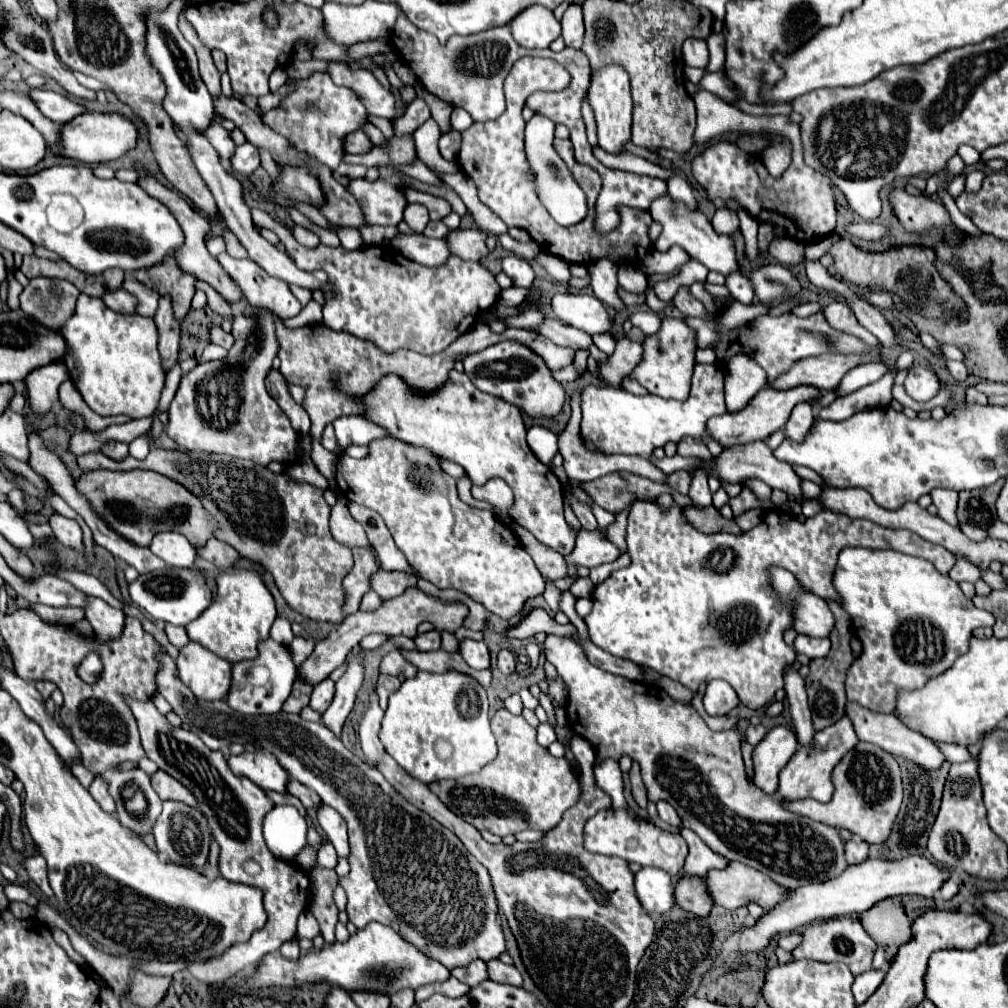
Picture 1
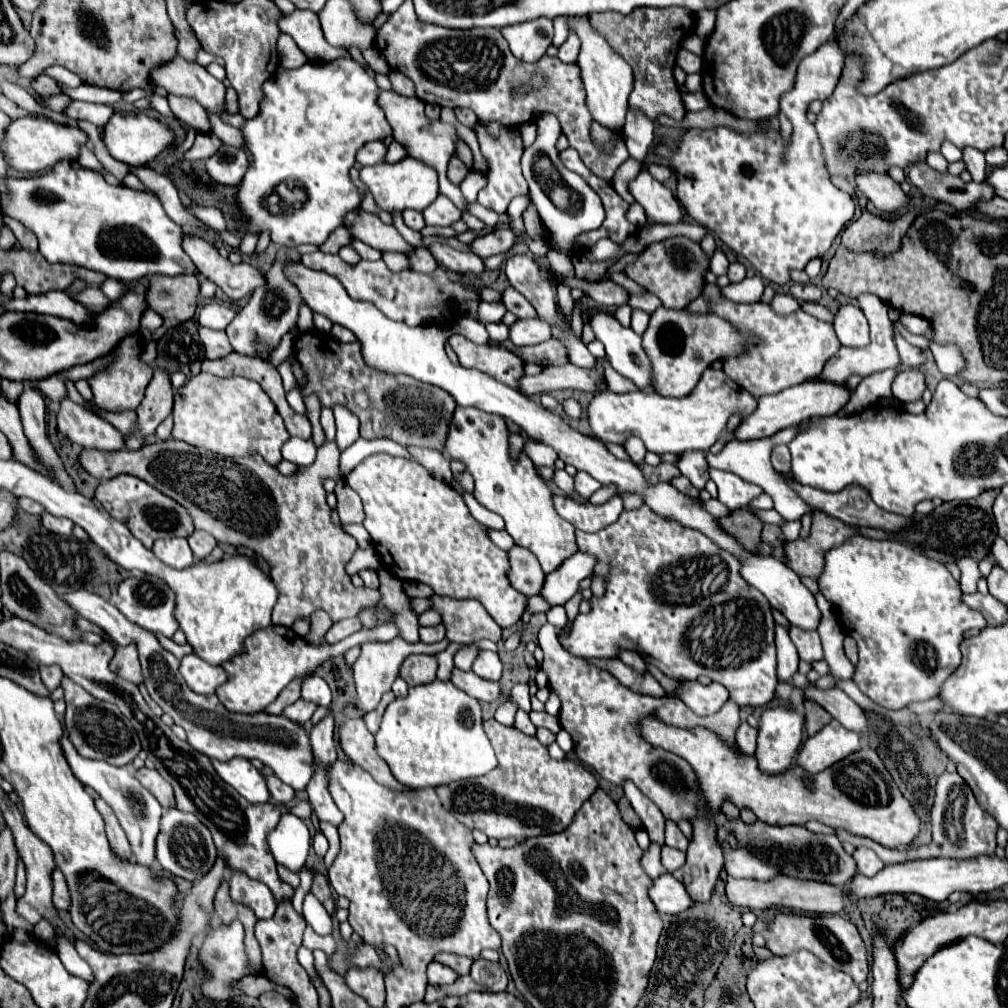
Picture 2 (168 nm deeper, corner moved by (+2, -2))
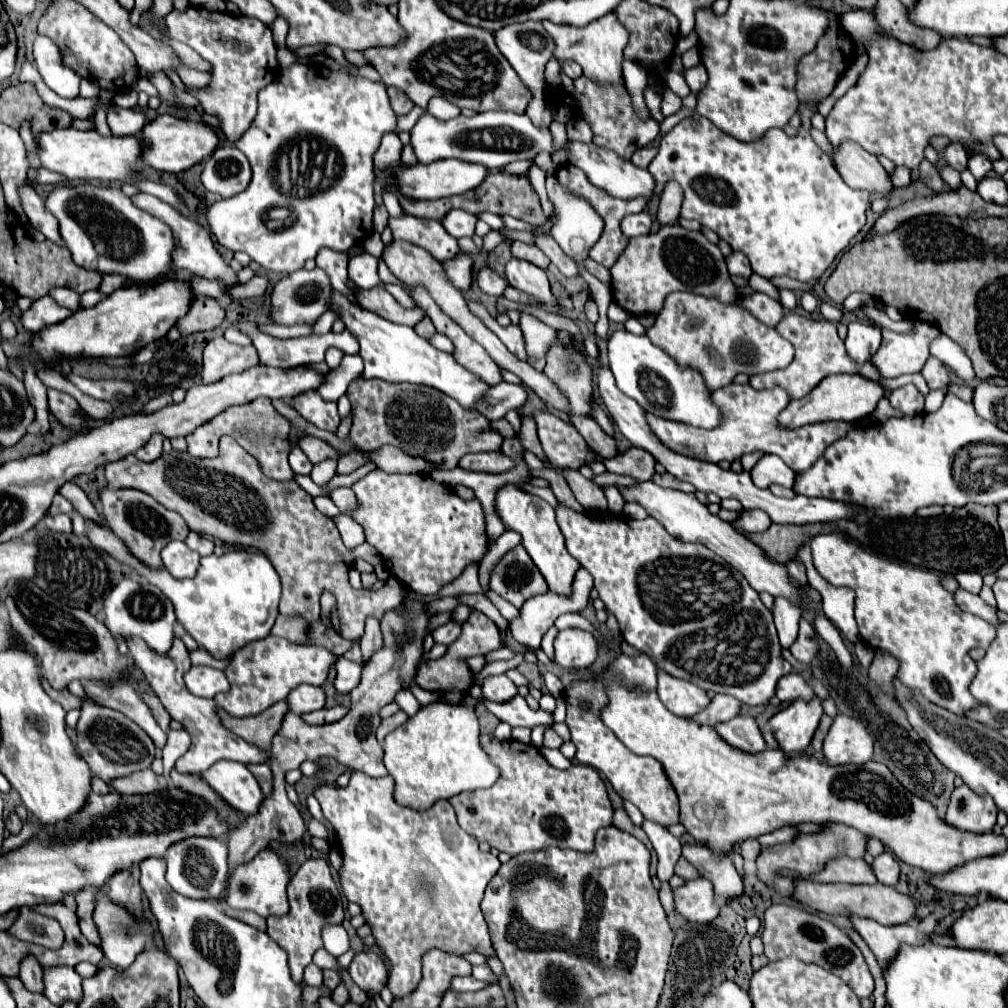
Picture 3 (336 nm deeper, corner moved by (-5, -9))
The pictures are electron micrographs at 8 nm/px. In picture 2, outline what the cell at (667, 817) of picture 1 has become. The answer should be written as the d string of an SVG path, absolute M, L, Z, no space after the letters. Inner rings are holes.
M667 820L667 828L665 828L665 844L671 846L671 848L677 848L677 850L681 850L681 852L685 852L687 846L689 846L689 838L683 836L683 832L677 828L675 822L669 822L669 820Z

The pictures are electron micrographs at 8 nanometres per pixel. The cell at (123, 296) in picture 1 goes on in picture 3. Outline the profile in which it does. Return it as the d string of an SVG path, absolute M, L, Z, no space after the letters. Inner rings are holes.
M58 287L58 289L52 289L50 295L52 295L52 299L54 299L58 305L62 305L62 307L66 307L66 309L70 309L70 311L78 311L78 309L80 309L80 295L78 295L76 291L72 291L72 289Z

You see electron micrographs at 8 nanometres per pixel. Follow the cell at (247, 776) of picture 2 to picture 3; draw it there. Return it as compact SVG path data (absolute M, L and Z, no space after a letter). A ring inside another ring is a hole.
M218 761L208 771L204 771L202 777L224 801L228 801L228 805L240 809L244 815L256 813L264 801L256 777L252 777L244 763Z

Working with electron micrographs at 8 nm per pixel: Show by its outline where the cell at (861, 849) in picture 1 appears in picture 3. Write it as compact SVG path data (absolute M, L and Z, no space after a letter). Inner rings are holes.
M882 853L882 855L874 857L874 861L872 861L872 871L874 871L876 879L878 879L882 885L896 885L896 883L898 883L900 867L898 867L896 859L894 859L890 853Z

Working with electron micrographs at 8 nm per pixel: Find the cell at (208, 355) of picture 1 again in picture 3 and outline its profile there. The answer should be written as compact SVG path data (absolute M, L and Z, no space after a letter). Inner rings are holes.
M304 433L304 437L300 437L298 447L306 453L306 457L308 457L312 463L318 463L318 461L322 461L322 459L326 459L326 457L334 457L334 459L338 457L338 453L336 453L328 443L324 443L324 441L318 439L318 437L306 435L306 433Z

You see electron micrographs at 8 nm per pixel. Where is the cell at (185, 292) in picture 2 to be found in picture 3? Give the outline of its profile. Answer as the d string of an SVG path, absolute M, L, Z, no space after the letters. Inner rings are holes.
M204 297L204 301L194 299L190 303L188 313L176 323L180 335L190 335L196 331L208 331L218 327L224 321L224 309L212 297Z

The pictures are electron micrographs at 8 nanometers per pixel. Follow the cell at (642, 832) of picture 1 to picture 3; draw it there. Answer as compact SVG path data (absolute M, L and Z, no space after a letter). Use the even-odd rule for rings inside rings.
M680 857L678 863L676 863L676 875L684 877L686 881L690 881L690 879L696 879L696 877L698 877L698 871L696 871L694 865L690 865L684 857Z

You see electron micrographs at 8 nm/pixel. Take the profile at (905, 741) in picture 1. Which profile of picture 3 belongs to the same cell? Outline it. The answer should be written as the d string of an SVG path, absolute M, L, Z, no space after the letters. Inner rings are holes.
M788 673L784 675L780 681L778 681L778 687L776 687L776 697L780 701L798 701L798 699L804 699L804 701L810 701L812 697L816 697L814 689L804 681L804 677L800 673Z

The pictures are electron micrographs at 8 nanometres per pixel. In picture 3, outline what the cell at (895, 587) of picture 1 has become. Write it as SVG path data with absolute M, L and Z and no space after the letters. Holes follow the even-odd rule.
M820 533L810 541L814 567L816 571L834 587L848 587L856 593L856 623L860 637L876 651L886 651L898 659L898 681L908 689L920 691L930 703L948 709L956 715L964 715L968 709L980 705L968 691L976 675L976 663L968 655L972 647L988 647L990 641L996 637L996 629L986 623L984 619L962 611L952 593L944 589L942 577L936 571L920 569L914 565L906 565L900 561L888 561L888 557L880 557L878 553L870 553L862 545L846 539L842 533Z

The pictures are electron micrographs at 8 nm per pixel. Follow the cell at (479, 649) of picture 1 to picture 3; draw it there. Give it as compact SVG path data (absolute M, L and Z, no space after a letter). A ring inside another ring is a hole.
M502 673L502 675L490 675L482 683L482 695L490 701L508 701L516 695L516 685Z

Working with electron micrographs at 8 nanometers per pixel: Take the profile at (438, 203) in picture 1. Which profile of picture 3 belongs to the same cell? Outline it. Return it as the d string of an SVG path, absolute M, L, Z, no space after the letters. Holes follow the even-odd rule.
M452 209L446 213L446 217L440 221L444 225L444 229L460 239L460 237L472 237L474 235L474 225L476 225L476 217L470 213L464 213L460 209Z

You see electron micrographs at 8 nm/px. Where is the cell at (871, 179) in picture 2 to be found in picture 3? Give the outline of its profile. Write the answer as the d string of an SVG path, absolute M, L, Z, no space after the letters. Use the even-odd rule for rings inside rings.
M842 143L840 149L834 151L834 161L840 177L852 189L864 189L880 197L888 197L892 193L894 185L886 169L858 143Z

